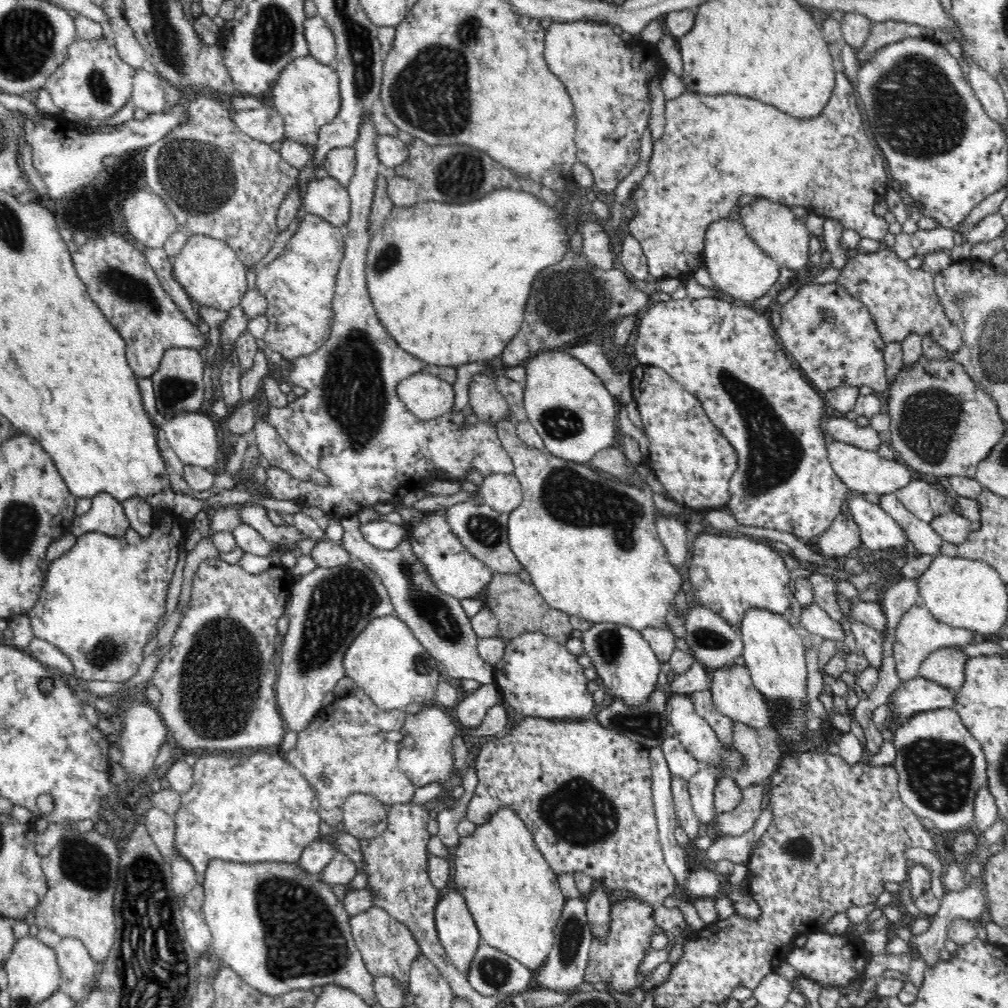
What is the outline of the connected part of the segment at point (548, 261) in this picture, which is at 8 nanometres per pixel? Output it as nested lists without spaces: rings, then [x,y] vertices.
[[[494,190],[474,202],[464,204],[439,203],[430,199],[420,199],[409,207],[394,206],[380,229],[370,236],[370,244],[368,244],[365,272],[368,291],[374,309],[376,309],[376,315],[389,336],[394,338],[400,348],[410,353],[411,356],[423,360],[426,364],[457,367],[461,364],[478,362],[478,360],[487,361],[494,356],[500,356],[502,350],[506,348],[506,344],[517,336],[525,321],[525,311],[531,307],[531,292],[536,282],[534,278],[539,278],[540,274],[553,265],[558,265],[565,258],[566,246],[571,238],[570,233],[575,230],[576,225],[576,218],[572,210],[569,211],[569,214],[558,217],[556,209],[550,203],[546,203],[528,192],[518,192],[518,190]]]

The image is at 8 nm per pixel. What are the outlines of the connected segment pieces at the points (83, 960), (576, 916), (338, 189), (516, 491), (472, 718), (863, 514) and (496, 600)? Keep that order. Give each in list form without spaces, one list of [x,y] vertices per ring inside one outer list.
[[[62,936],[55,953],[60,967],[59,989],[76,1002],[86,1000],[92,988],[96,987],[98,964],[77,938]]]
[[[567,899],[564,902],[564,910],[556,924],[554,934],[555,943],[548,952],[548,958],[544,966],[533,973],[532,980],[534,987],[563,992],[574,989],[585,981],[584,970],[588,966],[592,931],[586,916],[584,899]]]
[[[312,178],[303,198],[302,210],[342,228],[350,218],[350,197],[347,187],[335,178]]]
[[[512,474],[485,476],[479,492],[484,503],[496,512],[508,515],[522,504],[520,481]]]
[[[496,684],[480,685],[475,691],[467,693],[463,700],[457,702],[456,718],[462,724],[463,730],[478,728],[492,706],[506,706],[504,697]]]
[[[851,494],[848,506],[858,525],[863,549],[895,549],[909,543],[901,526],[880,506],[868,502],[860,494]]]
[[[495,573],[486,586],[486,606],[498,619],[498,628],[506,640],[518,638],[524,632],[542,632],[549,634],[556,642],[565,644],[571,637],[571,624],[568,615],[554,610],[538,593],[534,585],[526,583],[518,575]]]

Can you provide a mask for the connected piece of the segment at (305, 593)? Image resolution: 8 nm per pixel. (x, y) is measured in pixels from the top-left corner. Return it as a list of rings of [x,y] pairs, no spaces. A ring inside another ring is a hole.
[[[352,557],[348,564],[334,568],[317,567],[312,573],[300,577],[291,586],[289,600],[289,627],[281,642],[280,672],[275,684],[275,697],[281,717],[289,730],[302,732],[316,720],[324,708],[324,698],[336,688],[338,680],[344,678],[344,654],[354,638],[368,626],[370,620],[394,614],[394,605],[380,577],[361,560]]]

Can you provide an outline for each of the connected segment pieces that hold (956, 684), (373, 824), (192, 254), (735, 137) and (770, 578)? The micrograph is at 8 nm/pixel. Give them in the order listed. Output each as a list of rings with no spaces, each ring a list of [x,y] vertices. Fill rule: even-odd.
[[[948,646],[928,654],[920,665],[920,677],[933,680],[946,688],[958,691],[965,680],[965,664],[968,657],[962,652],[964,646]]]
[[[350,794],[343,805],[345,831],[357,839],[380,836],[387,826],[384,804],[368,794]]]
[[[197,232],[188,233],[186,244],[174,258],[174,279],[182,285],[190,300],[222,312],[230,312],[232,308],[241,306],[241,300],[248,291],[246,273],[247,266],[238,259],[228,243]]]
[[[839,60],[834,62],[834,73],[836,73],[836,84],[832,90],[832,96],[828,100],[828,104],[824,106],[822,114],[818,114],[816,118],[792,118],[789,114],[782,112],[779,108],[774,108],[769,104],[764,104],[753,98],[738,96],[737,94],[718,94],[718,95],[702,95],[686,90],[684,94],[680,94],[674,100],[666,100],[664,102],[664,114],[666,124],[664,126],[663,135],[653,142],[653,151],[651,159],[648,162],[648,171],[643,180],[632,190],[630,204],[636,208],[633,218],[625,221],[626,232],[632,235],[641,244],[644,255],[647,257],[647,266],[649,274],[657,280],[661,281],[666,278],[684,279],[692,277],[695,272],[701,268],[703,264],[704,252],[704,236],[706,236],[706,228],[720,220],[720,218],[734,217],[738,207],[738,198],[740,196],[763,196],[774,202],[779,202],[787,206],[804,206],[807,210],[822,216],[825,219],[834,219],[842,223],[844,229],[855,230],[861,238],[871,238],[883,244],[884,236],[888,234],[888,222],[881,216],[874,213],[874,206],[878,202],[878,198],[883,198],[886,188],[892,183],[887,174],[886,161],[884,161],[884,153],[880,151],[878,145],[870,140],[870,136],[866,134],[866,124],[864,123],[864,114],[858,104],[855,86],[848,80],[844,74]]]
[[[705,530],[698,534],[692,546],[691,557],[684,565],[686,584],[693,590],[694,598],[730,625],[739,626],[750,607],[768,609],[781,615],[790,608],[790,570],[784,563],[784,557],[768,544],[738,534]]]

